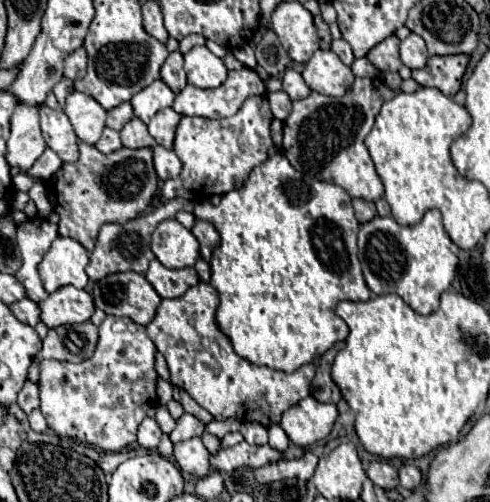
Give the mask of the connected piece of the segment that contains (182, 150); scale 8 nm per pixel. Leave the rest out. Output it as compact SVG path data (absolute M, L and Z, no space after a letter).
M250 96L230 118L210 120L210 118L188 118L184 116L176 130L174 152L182 160L182 174L172 182L162 186L162 196L186 198L186 200L206 200L214 194L226 194L236 184L244 182L254 166L268 158L272 112L266 96Z

